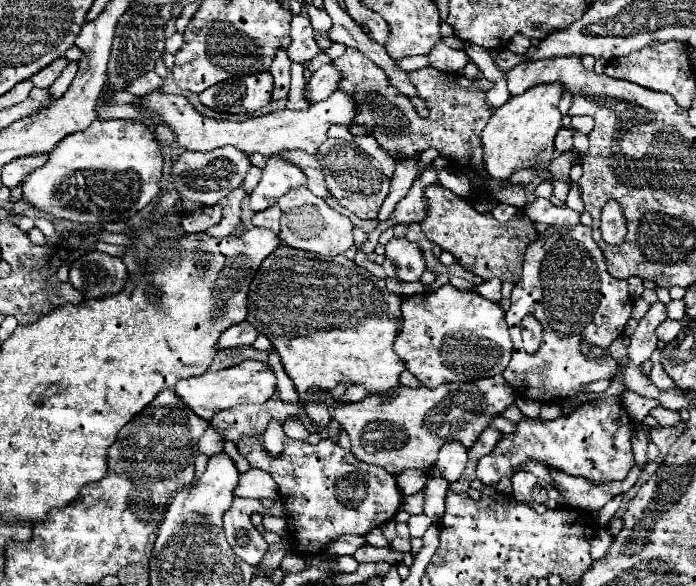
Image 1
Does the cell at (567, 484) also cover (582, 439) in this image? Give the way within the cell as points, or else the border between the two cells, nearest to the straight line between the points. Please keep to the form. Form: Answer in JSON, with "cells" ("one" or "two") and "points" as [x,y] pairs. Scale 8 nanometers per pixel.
{"cells":"two","points":[[545,466],[555,467],[555,470],[564,471],[568,475],[582,476],[596,485],[625,479],[631,468],[635,466]]}

